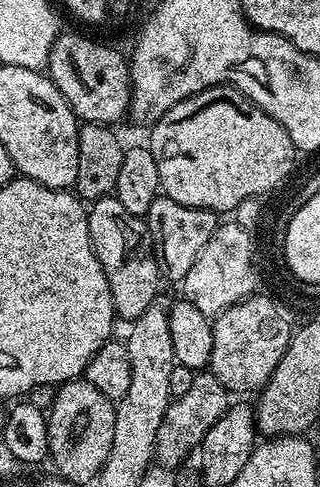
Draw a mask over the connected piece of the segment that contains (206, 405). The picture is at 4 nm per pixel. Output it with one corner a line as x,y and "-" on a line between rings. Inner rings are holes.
209,373
195,374
188,393
171,398
164,419
160,421
160,429
156,432
153,462
159,467
178,469
182,462
195,454
202,439
220,421
220,417
232,406
231,392
227,391
220,381

